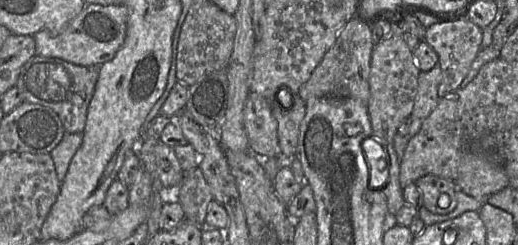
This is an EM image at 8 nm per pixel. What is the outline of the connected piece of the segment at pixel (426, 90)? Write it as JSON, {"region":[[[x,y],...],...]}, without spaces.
{"region":[[[439,63],[429,71],[420,71],[415,103],[409,116],[411,125],[407,137],[411,138],[419,132],[424,120],[438,105],[440,100],[438,96],[438,86],[441,81],[442,71]]]}

